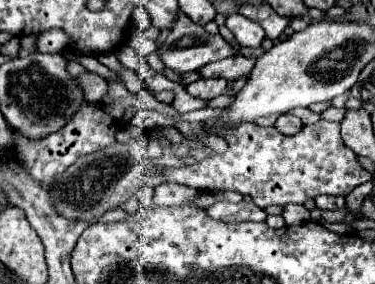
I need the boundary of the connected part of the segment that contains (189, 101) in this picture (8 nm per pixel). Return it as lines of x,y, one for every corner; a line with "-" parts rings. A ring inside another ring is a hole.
169,83
167,89
173,89
175,91
175,101
173,101
173,107
177,109
177,113
189,113
189,111
195,111
195,109
203,109
207,107
207,101
203,99
197,99
197,97
191,97
183,85
179,83

